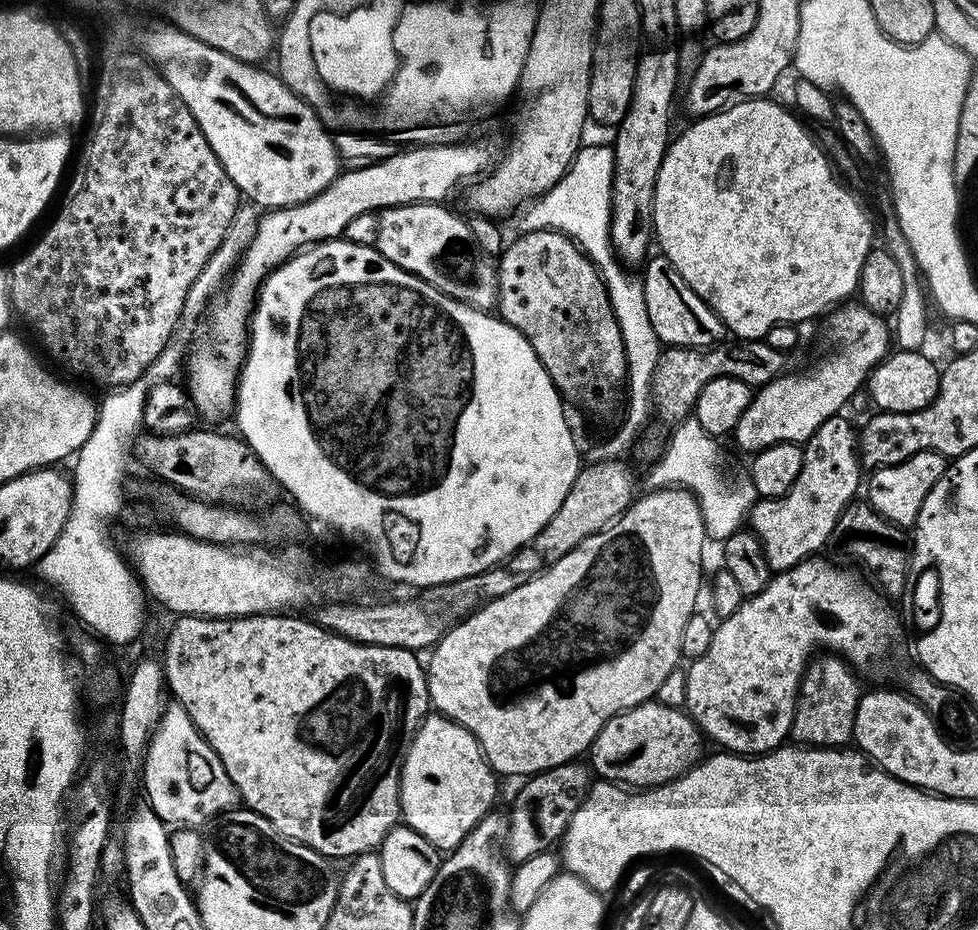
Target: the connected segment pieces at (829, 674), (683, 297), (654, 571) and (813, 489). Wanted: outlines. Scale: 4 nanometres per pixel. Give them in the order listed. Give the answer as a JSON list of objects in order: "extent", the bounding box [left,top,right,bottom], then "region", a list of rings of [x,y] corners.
[{"extent":[790,654,862,748],"region":[[[835,654],[813,655],[807,668],[804,669],[804,677],[800,680],[800,691],[796,693],[796,709],[790,736],[797,745],[809,748],[842,748],[853,743],[854,718],[862,695],[862,687],[860,688],[856,679],[858,679],[857,673],[847,660]]]},{"extent":[642,254,726,348],"region":[[[662,254],[643,265],[642,281],[650,323],[661,345],[674,348],[710,348],[725,339],[726,329],[710,305],[684,281],[682,274]]]},{"extent":[426,487,704,778],"region":[[[667,487],[645,491],[645,496],[637,495],[618,520],[612,521],[598,534],[586,538],[574,550],[570,550],[558,562],[533,576],[530,582],[502,594],[496,600],[487,601],[463,620],[452,625],[441,635],[431,649],[432,657],[426,660],[426,696],[432,699],[437,713],[457,720],[480,743],[480,749],[488,759],[492,771],[504,776],[527,778],[554,766],[569,764],[583,757],[591,749],[594,738],[606,723],[640,704],[649,703],[655,697],[658,686],[662,686],[666,674],[673,672],[681,663],[682,630],[686,622],[697,611],[696,599],[700,596],[700,567],[704,564],[703,514],[700,504],[687,488]]]},{"extent":[750,414,862,573],"region":[[[837,414],[826,418],[822,426],[808,440],[804,441],[802,447],[804,457],[802,458],[802,470],[796,479],[796,485],[784,496],[777,500],[765,500],[760,498],[750,513],[750,528],[756,533],[762,542],[762,550],[766,554],[766,562],[771,566],[773,573],[785,572],[798,562],[811,560],[817,555],[816,552],[823,544],[827,545],[832,538],[832,531],[838,522],[838,518],[845,515],[848,505],[857,499],[856,491],[861,491],[862,457],[858,451],[858,428],[847,420],[847,415]]]}]

